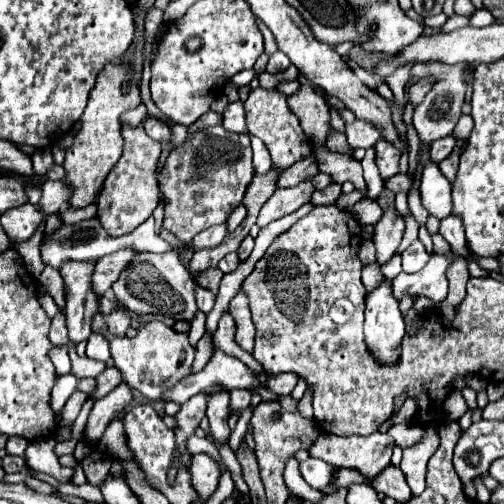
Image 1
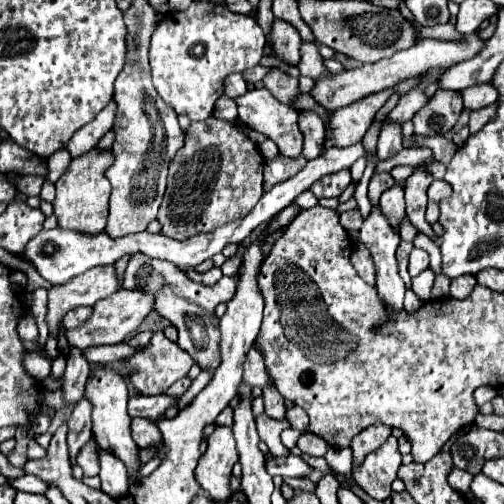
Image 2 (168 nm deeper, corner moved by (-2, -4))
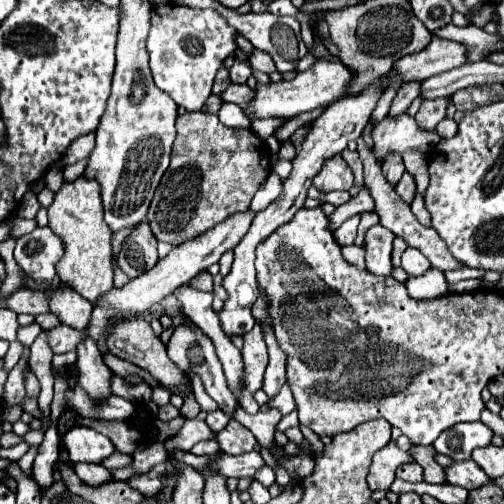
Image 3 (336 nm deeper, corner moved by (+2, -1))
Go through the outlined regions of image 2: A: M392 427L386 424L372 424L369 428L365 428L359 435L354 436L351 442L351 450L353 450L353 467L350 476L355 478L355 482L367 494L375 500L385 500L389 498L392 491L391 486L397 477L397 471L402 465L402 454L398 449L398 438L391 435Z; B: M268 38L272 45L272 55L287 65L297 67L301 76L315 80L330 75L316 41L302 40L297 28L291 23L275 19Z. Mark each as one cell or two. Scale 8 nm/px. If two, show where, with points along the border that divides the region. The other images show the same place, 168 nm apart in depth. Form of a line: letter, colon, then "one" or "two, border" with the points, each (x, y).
A: two, border (391, 436), (371, 451), (358, 464), (353, 465)
B: two, border (302, 40), (298, 47), (299, 58), (296, 66)

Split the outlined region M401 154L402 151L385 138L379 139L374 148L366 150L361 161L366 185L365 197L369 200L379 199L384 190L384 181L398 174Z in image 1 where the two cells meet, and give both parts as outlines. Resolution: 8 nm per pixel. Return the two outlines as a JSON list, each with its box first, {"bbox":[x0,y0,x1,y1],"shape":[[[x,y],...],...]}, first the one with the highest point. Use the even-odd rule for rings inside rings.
[{"bbox":[374,138,402,180],"shape":[[[381,138],[375,143],[374,150],[376,152],[376,164],[383,180],[398,174],[402,151],[399,151],[397,146],[385,138]]]},{"bbox":[361,148,384,201],"shape":[[[368,148],[366,150],[361,164],[366,185],[365,197],[369,198],[369,200],[377,201],[379,196],[382,195],[382,190],[384,190],[384,180],[380,176],[379,167],[376,164],[376,152],[374,148]]]}]

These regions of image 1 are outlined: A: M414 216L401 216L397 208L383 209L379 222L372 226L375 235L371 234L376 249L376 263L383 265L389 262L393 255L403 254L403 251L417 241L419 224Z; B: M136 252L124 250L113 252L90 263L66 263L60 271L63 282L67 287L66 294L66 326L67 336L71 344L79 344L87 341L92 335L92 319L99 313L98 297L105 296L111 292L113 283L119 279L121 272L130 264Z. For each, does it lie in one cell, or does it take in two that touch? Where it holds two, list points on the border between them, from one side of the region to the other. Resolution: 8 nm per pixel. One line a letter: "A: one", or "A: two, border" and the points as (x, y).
A: two, border (404, 217), (405, 228), (402, 238), (394, 250), (394, 254)
B: two, border (96, 261), (91, 269), (90, 288), (98, 296)

